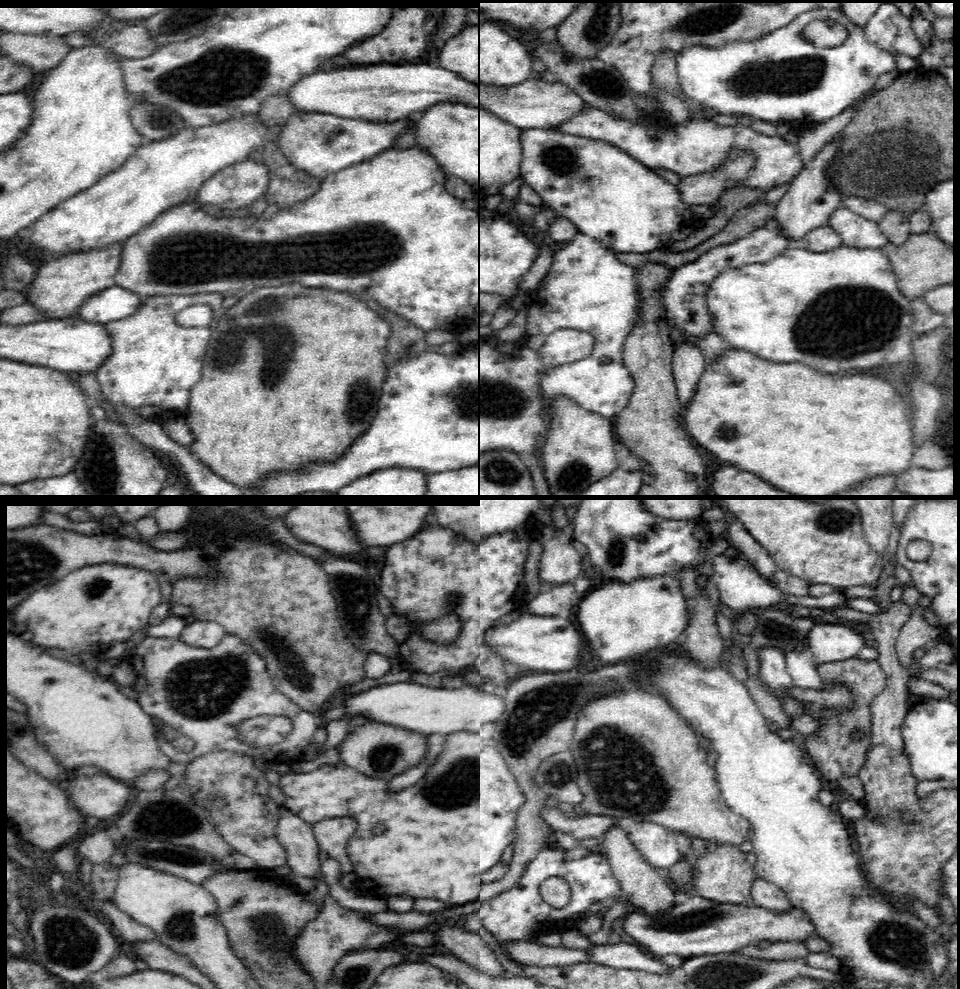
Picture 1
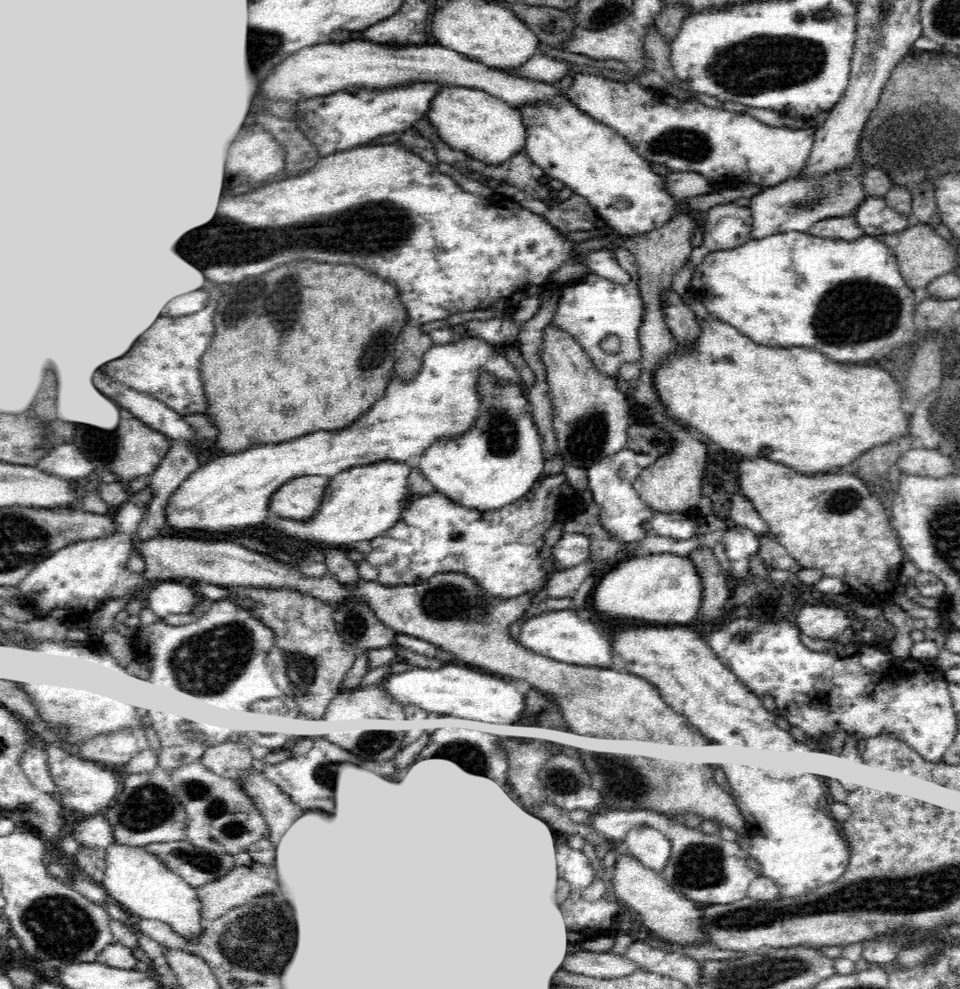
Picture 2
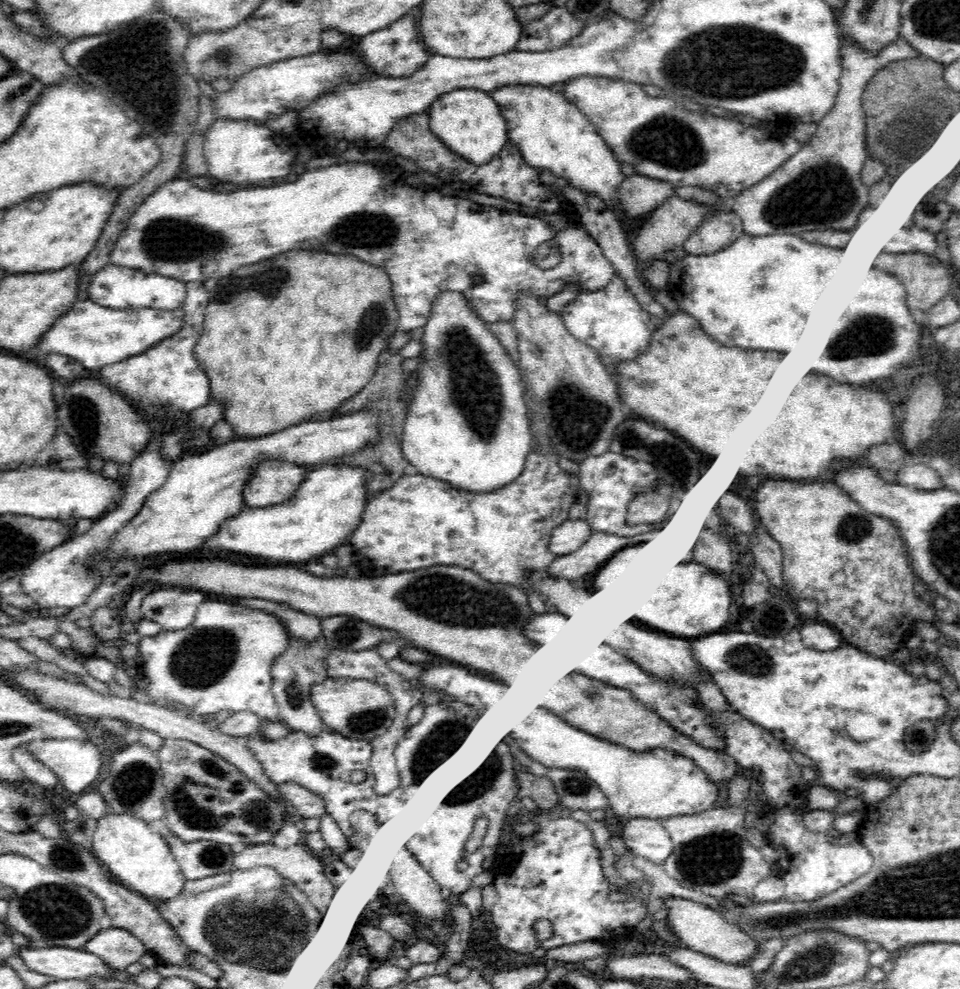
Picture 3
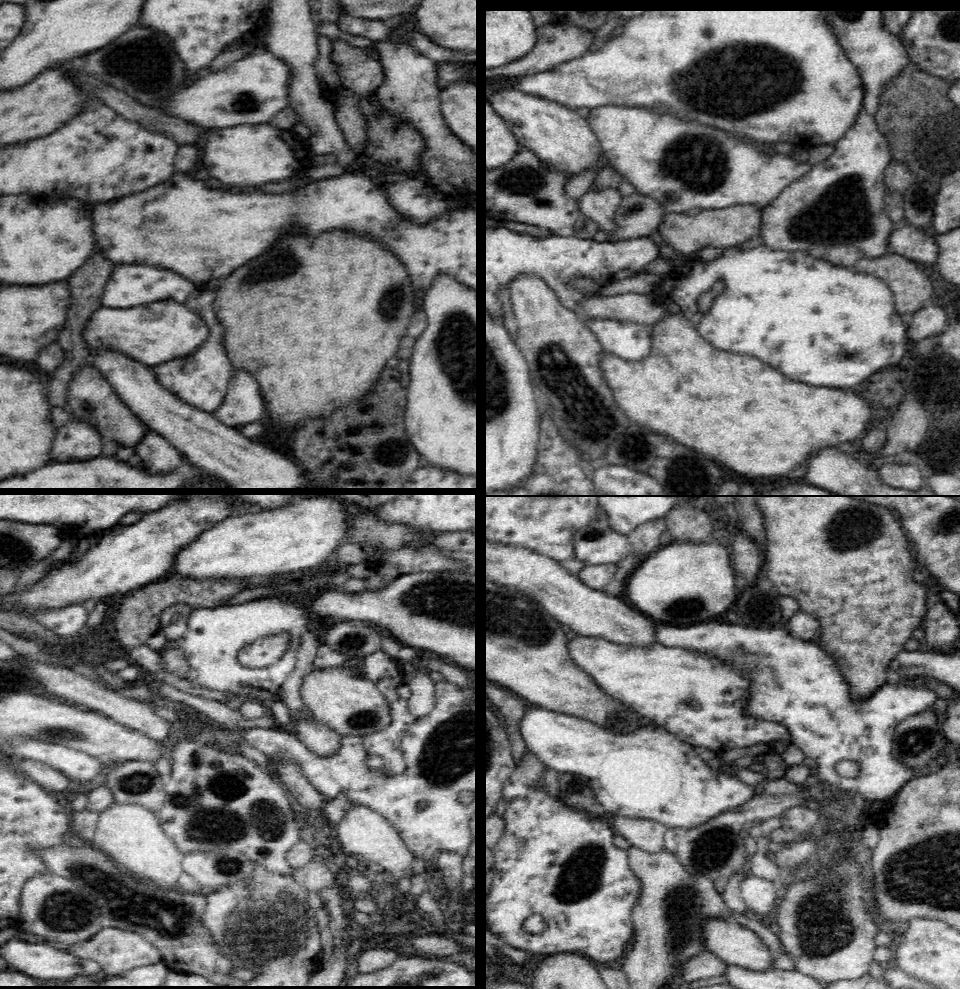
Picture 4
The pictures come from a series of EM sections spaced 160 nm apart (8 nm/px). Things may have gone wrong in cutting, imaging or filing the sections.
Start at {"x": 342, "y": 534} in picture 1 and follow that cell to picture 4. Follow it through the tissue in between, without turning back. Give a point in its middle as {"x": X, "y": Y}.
{"x": 265, "y": 476}

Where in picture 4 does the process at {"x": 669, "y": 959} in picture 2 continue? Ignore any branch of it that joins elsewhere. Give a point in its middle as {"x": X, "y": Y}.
{"x": 776, "y": 983}

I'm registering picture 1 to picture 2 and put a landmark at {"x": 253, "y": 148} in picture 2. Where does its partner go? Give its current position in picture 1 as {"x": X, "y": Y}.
{"x": 250, "y": 166}

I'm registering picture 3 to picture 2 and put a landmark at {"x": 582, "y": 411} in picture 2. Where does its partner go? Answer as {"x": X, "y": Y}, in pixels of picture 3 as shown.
{"x": 573, "y": 420}

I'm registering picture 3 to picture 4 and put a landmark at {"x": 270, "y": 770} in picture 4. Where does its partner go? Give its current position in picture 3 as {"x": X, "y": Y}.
{"x": 266, "y": 767}

